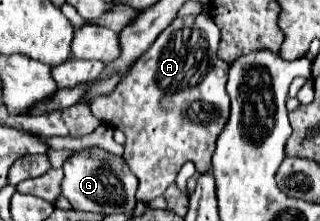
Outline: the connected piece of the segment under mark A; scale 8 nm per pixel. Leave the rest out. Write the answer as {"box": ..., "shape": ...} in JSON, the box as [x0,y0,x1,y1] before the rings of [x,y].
{"box":[91,17,229,203],"shape":[[[177,17],[133,65],[129,77],[125,77],[111,95],[97,97],[91,103],[91,113],[99,121],[125,133],[127,141],[123,159],[131,173],[139,179],[137,199],[143,203],[163,195],[165,189],[175,183],[185,161],[193,161],[199,173],[207,173],[211,169],[215,141],[229,119],[229,95],[225,91],[229,65],[217,57],[217,45],[219,29],[211,17]]]}

